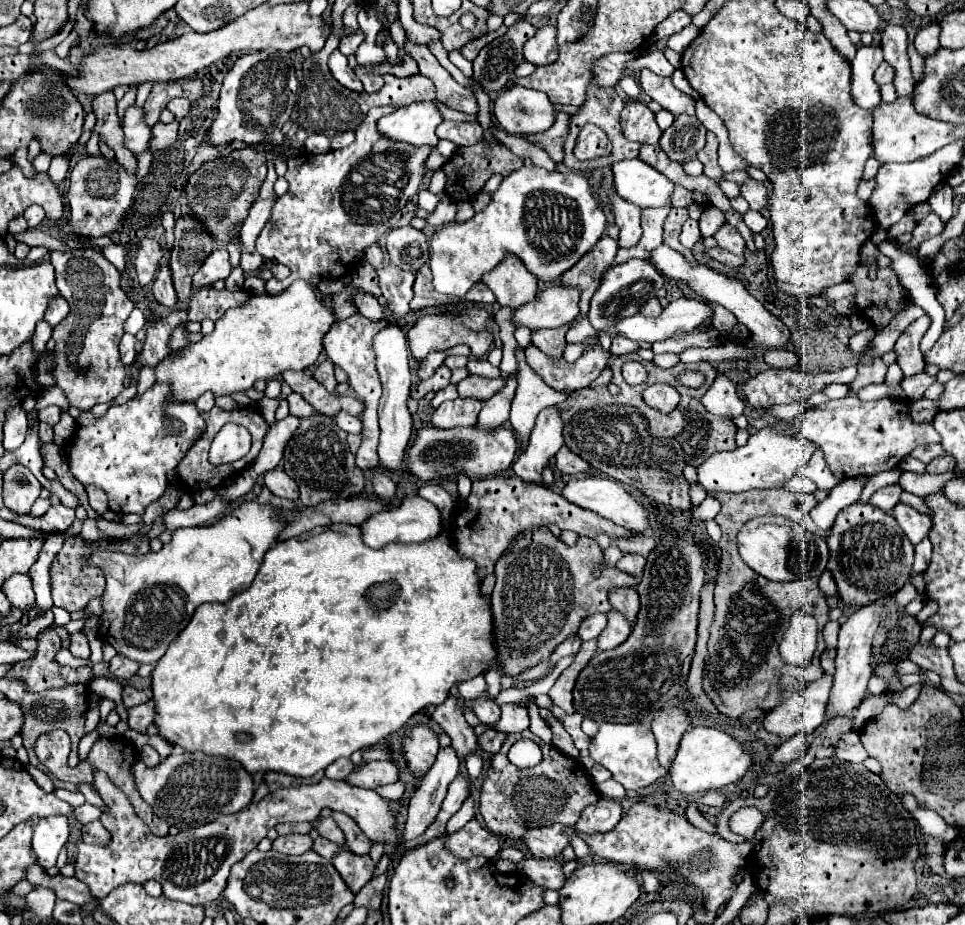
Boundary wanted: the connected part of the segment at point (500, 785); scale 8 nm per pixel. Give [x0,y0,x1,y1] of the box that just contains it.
[479,730,599,840]

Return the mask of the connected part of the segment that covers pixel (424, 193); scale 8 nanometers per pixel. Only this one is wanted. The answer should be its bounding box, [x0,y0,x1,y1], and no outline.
[417,188,447,212]

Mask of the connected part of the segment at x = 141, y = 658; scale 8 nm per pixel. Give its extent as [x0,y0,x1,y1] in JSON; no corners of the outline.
[87,502,285,664]

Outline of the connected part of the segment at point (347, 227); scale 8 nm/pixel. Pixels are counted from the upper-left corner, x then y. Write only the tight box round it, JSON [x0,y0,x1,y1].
[257,106,431,298]

